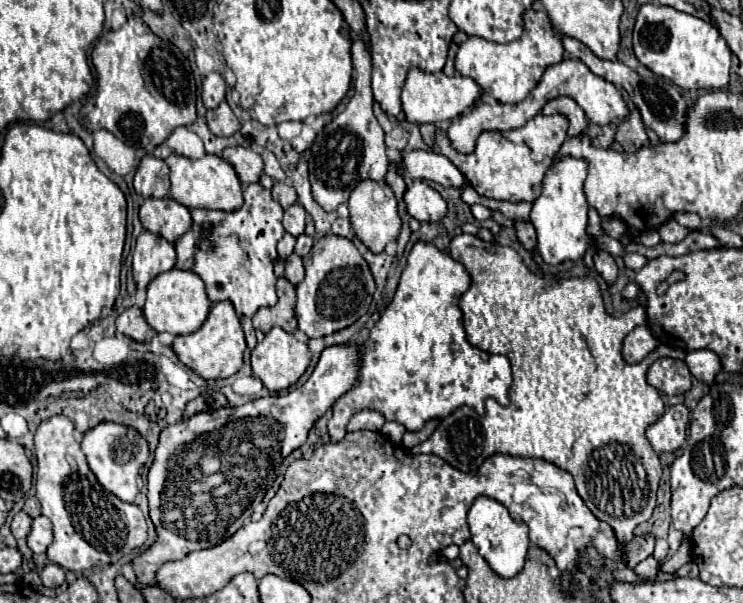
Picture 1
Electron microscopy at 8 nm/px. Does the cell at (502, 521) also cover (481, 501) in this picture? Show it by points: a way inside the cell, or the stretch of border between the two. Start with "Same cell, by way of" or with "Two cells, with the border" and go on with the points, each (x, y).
Same cell, by way of (500, 523)

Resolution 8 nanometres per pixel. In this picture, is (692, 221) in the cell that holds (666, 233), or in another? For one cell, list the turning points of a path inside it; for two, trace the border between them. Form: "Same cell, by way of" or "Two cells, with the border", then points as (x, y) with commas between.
Two cells, with the border (673, 219), (676, 220), (681, 226), (684, 226), (691, 230), (691, 232)

